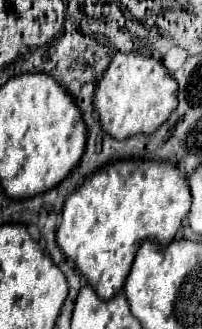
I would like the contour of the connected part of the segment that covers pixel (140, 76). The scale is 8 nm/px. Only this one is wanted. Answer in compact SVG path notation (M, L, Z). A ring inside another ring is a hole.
M117 54L97 84L93 104L99 112L101 126L109 136L125 140L139 132L151 134L177 108L177 82L163 62L153 56Z

